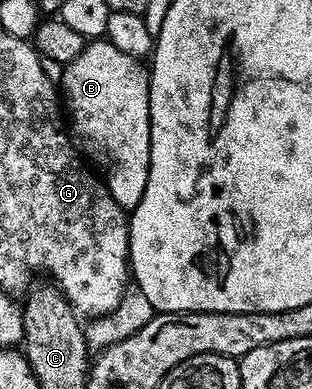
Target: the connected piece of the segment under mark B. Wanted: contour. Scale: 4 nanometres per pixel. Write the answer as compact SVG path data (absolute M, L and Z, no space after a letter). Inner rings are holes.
M106 39L88 40L81 55L63 66L61 101L69 114L69 132L82 156L101 174L109 195L128 211L141 203L149 179L150 90L148 66L138 57L125 55Z

